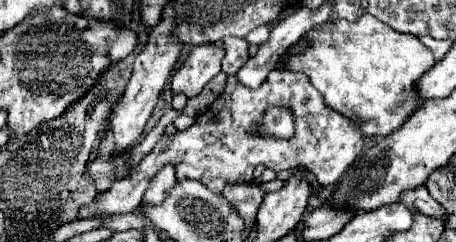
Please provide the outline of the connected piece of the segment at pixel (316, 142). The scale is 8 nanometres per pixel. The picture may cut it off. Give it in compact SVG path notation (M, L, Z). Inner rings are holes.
M304 33L298 43L288 47L284 57L278 61L278 67L270 71L258 89L248 89L236 81L236 75L228 75L224 93L210 105L206 113L196 117L196 123L190 129L176 131L174 135L160 135L156 147L130 171L130 175L114 181L108 191L96 195L90 205L80 209L78 217L88 219L98 213L114 215L134 211L140 207L146 181L150 181L166 163L176 165L176 179L196 179L214 193L220 193L228 181L252 181L252 173L258 165L266 165L274 171L304 167L316 175L320 185L334 185L362 151L364 137L350 119L324 105L324 97L320 97L320 91L314 89L306 73L292 73L286 67L286 55L302 53L308 49L308 45L310 33ZM270 105L288 105L296 115L296 135L292 139L272 139L258 135L256 129L260 125L262 113Z

